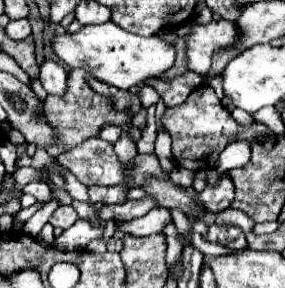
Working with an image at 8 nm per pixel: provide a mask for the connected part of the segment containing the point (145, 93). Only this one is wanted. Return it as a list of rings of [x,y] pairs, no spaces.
[[[144,85],[142,89],[140,89],[140,101],[142,101],[142,107],[150,107],[150,105],[156,105],[158,103],[158,93],[156,93],[156,89],[152,89],[152,87],[148,87],[148,85]]]

